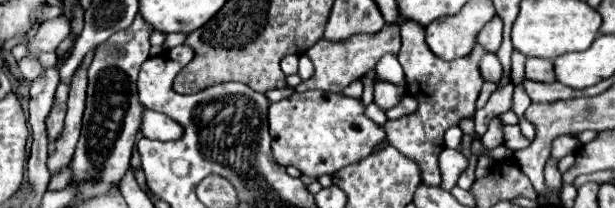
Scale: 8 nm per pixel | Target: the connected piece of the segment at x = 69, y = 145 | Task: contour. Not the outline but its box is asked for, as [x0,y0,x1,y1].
[48,70,86,174]

